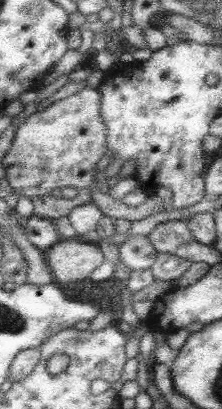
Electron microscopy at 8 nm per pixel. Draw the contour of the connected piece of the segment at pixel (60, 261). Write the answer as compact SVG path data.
M78 238L52 246L45 252L44 258L58 284L89 278L91 272L105 261L101 246Z

